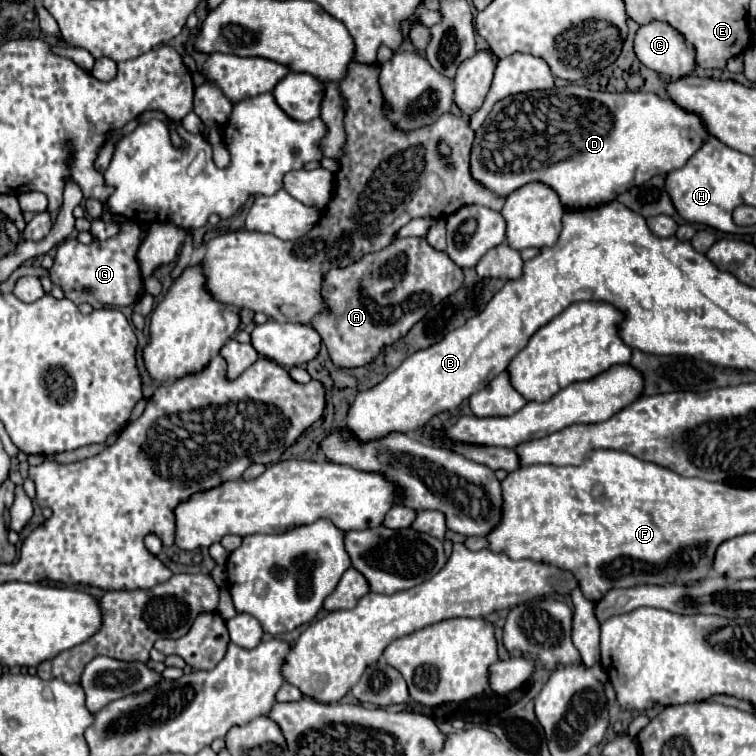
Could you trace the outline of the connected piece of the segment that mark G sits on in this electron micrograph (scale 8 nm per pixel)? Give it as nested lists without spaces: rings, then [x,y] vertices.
[[[122,220],[120,234],[108,238],[106,242],[92,240],[92,244],[82,244],[76,238],[68,238],[58,244],[54,266],[48,270],[52,284],[64,290],[64,296],[74,304],[88,302],[94,308],[104,306],[132,306],[144,294],[144,280],[136,260],[138,248],[142,244],[142,230],[136,222]]]

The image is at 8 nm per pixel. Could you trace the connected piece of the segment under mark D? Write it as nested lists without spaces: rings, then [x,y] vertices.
[[[568,84],[564,88],[556,88],[556,98],[550,102],[550,118],[546,134],[534,134],[534,142],[524,144],[522,136],[516,136],[512,130],[502,130],[498,120],[506,102],[500,100],[494,110],[488,114],[482,128],[476,132],[472,144],[472,176],[482,182],[488,190],[508,196],[516,188],[528,182],[544,182],[554,188],[560,196],[560,202],[566,210],[584,210],[588,206],[600,206],[604,202],[614,200],[618,194],[630,190],[632,186],[640,186],[648,178],[656,174],[668,174],[688,162],[696,150],[708,140],[708,130],[704,120],[680,108],[672,100],[664,100],[652,92],[594,92],[584,86]]]

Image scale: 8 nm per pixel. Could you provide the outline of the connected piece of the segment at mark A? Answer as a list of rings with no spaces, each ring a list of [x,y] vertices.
[[[396,238],[388,248],[366,254],[348,268],[326,274],[322,296],[328,312],[318,314],[312,326],[328,346],[330,358],[342,368],[368,364],[378,352],[406,336],[436,304],[454,294],[464,282],[464,272],[446,252],[428,244],[426,238]]]

